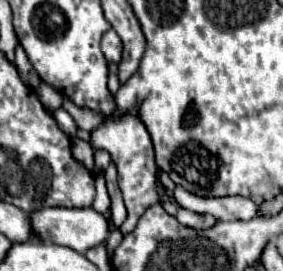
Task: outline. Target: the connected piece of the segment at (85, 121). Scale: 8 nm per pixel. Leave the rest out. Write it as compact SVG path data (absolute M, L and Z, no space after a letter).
M64 98L64 108L72 114L72 118L76 120L76 124L78 124L78 128L82 128L82 130L94 130L100 122L102 122L102 118L100 116L96 116L94 112L90 112L90 110L84 110L84 108L78 108L72 100L66 100Z

